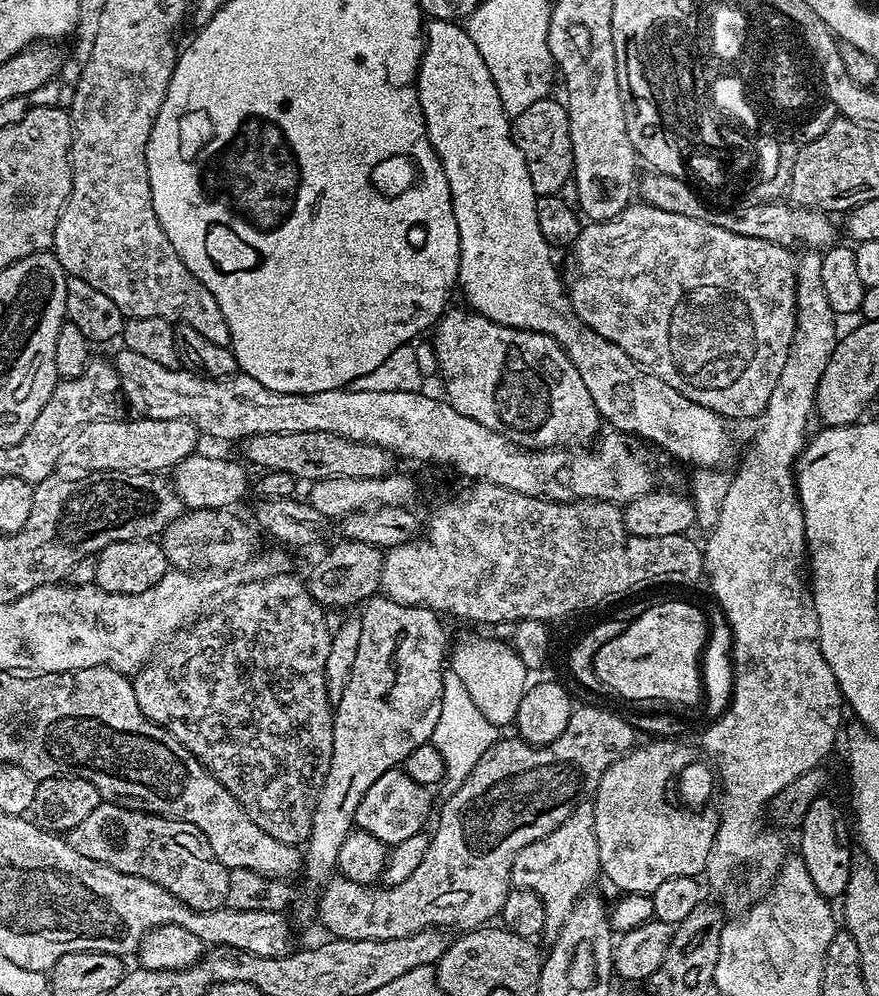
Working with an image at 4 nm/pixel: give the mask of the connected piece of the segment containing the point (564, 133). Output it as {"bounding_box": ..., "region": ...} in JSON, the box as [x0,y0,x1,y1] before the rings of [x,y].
{"bounding_box":[512,98,574,196],"region":[[[555,98],[536,100],[534,106],[526,106],[522,114],[514,117],[512,124],[512,138],[515,140],[518,150],[522,150],[522,158],[526,158],[526,170],[530,170],[530,182],[534,182],[534,190],[537,196],[555,196],[563,193],[564,187],[569,187],[572,180],[572,163],[574,162],[574,150],[570,146],[570,122],[568,121],[568,109]]]}

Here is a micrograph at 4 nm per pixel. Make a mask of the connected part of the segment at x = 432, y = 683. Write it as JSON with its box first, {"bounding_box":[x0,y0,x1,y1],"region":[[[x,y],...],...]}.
{"bounding_box":[302,594,450,890],"region":[[[377,594],[363,605],[359,618],[362,635],[358,638],[354,670],[350,670],[350,682],[346,682],[346,690],[342,690],[342,698],[334,706],[330,770],[326,770],[326,782],[318,794],[310,834],[302,852],[302,877],[315,890],[323,889],[337,871],[338,850],[342,850],[342,842],[346,842],[352,832],[362,794],[366,794],[382,774],[391,768],[400,768],[418,746],[431,741],[434,726],[438,726],[438,714],[442,712],[442,682],[450,641],[440,625],[441,617],[430,608],[406,606],[394,602],[389,596]]]}

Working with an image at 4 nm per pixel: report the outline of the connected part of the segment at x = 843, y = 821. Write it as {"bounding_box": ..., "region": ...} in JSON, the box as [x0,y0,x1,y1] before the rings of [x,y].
{"bounding_box":[798,794,854,902],"region":[[[825,794],[820,796],[810,805],[810,810],[806,810],[806,818],[802,818],[798,829],[800,835],[800,849],[798,855],[802,862],[806,862],[806,870],[810,874],[814,886],[818,889],[818,894],[822,894],[829,902],[843,897],[846,890],[846,882],[850,882],[850,874],[854,867],[854,859],[852,860],[852,844],[854,848],[854,840],[850,835],[850,820],[844,817],[844,812],[831,800],[831,795]]]}

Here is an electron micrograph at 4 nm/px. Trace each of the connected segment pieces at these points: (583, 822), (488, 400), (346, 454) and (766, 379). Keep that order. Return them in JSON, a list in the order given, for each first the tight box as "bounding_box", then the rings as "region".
[{"bounding_box":[510,802,600,934],"region":[[[580,802],[573,807],[570,818],[566,818],[566,822],[562,822],[562,826],[550,830],[550,834],[546,834],[546,838],[538,838],[538,842],[530,842],[530,846],[522,846],[522,850],[518,850],[518,858],[514,858],[510,884],[512,888],[525,888],[538,894],[538,898],[542,898],[542,906],[546,910],[544,927],[549,933],[555,934],[564,925],[566,918],[570,918],[580,897],[591,889],[588,887],[595,882],[596,876],[598,880],[600,875],[598,830],[594,830],[594,803]]]},{"bounding_box":[432,306,601,450],"region":[[[464,306],[449,307],[435,325],[435,332],[432,348],[444,375],[443,395],[458,414],[466,414],[466,418],[482,422],[486,430],[494,430],[519,448],[529,450],[576,446],[591,441],[601,431],[598,406],[594,406],[594,398],[590,398],[590,390],[586,390],[582,374],[578,374],[562,346],[546,333],[495,324],[490,322],[490,318],[479,316]]]},{"bounding_box":[243,432,398,482],"region":[[[299,432],[298,434],[258,434],[243,441],[243,459],[249,465],[257,464],[260,470],[286,471],[296,477],[297,481],[315,482],[326,478],[382,478],[393,475],[392,468],[398,463],[397,457],[390,451],[377,444],[363,444],[342,438],[338,434],[325,432]]]},{"bounding_box":[568,202,796,421],"region":[[[633,202],[615,220],[585,223],[576,239],[575,252],[576,277],[572,284],[570,280],[568,296],[572,299],[572,309],[586,326],[590,326],[590,330],[602,334],[602,338],[626,350],[630,358],[662,378],[666,386],[674,386],[674,390],[678,390],[686,398],[714,410],[729,421],[750,420],[763,413],[770,402],[770,394],[778,383],[778,374],[782,374],[782,366],[786,366],[790,342],[796,333],[796,260],[789,249],[774,242],[766,242],[762,238],[745,238],[742,234],[734,234],[731,230],[702,222],[698,218],[686,218],[686,214],[670,214],[670,210],[658,210],[643,202]]]}]

